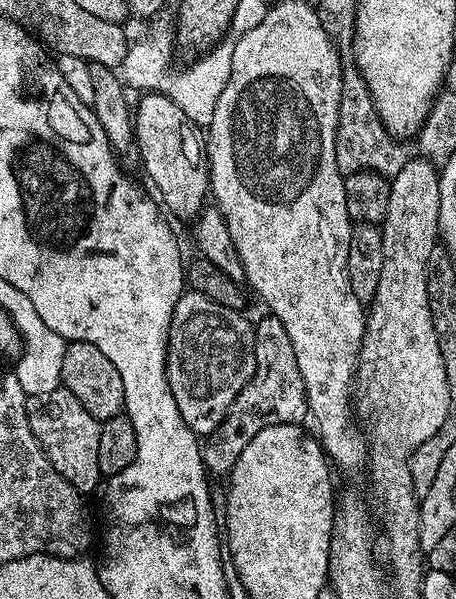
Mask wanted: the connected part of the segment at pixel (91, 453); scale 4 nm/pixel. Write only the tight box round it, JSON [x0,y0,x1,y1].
[25,387,102,495]

